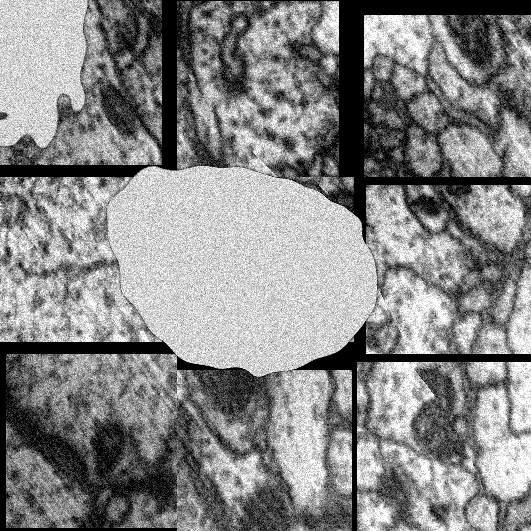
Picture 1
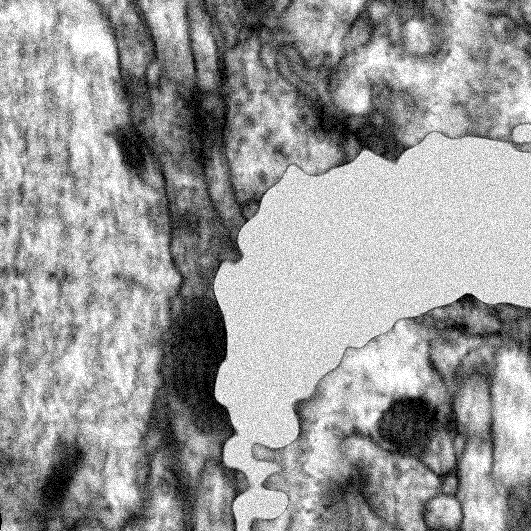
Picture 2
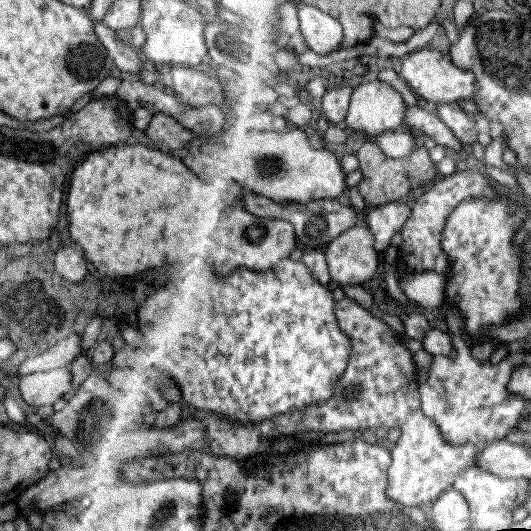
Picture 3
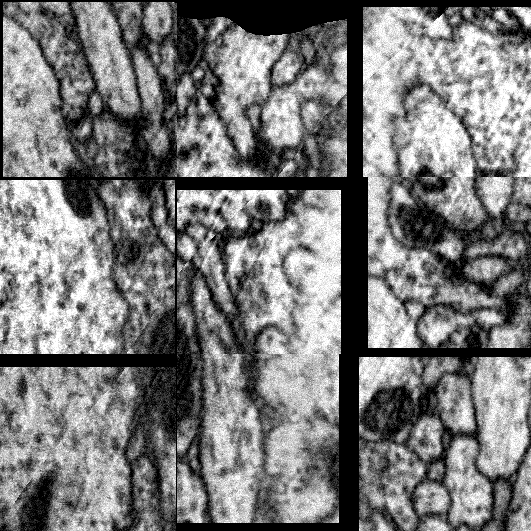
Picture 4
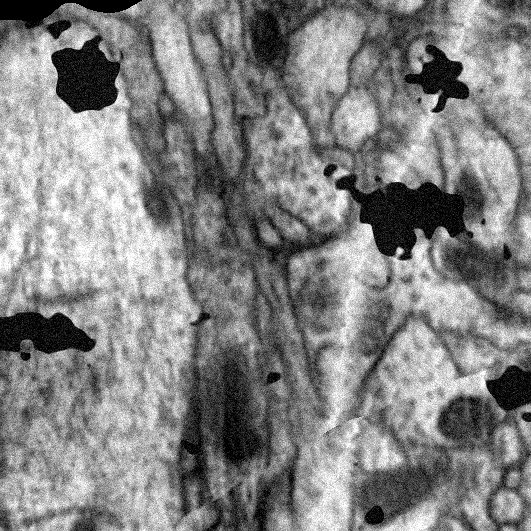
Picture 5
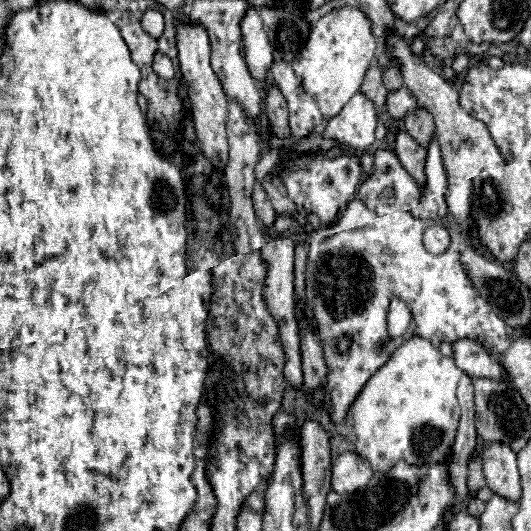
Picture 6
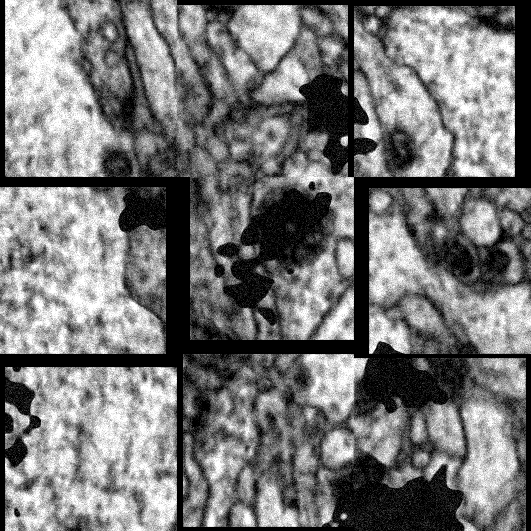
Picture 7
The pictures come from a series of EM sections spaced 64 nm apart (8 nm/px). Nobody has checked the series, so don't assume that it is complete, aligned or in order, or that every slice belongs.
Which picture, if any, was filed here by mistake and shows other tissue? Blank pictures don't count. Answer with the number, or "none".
3

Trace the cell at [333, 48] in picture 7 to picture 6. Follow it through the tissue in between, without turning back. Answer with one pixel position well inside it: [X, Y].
[399, 102]

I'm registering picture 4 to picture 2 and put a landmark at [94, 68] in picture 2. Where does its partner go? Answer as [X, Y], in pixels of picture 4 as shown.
[36, 98]

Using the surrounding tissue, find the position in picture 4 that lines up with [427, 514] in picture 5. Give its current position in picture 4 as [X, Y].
[329, 495]

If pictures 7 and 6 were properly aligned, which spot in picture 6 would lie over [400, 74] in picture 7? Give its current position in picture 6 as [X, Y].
[472, 128]

